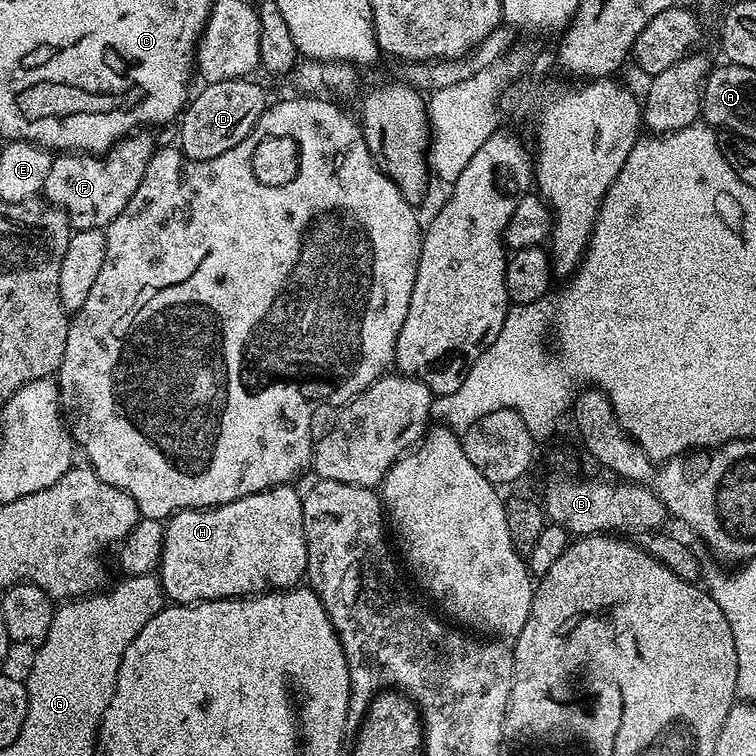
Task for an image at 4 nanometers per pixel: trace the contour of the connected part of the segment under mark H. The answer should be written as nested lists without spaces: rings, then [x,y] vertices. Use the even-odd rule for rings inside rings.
[[[280,484],[216,508],[188,508],[164,524],[158,579],[172,604],[231,600],[295,588],[308,570],[304,502],[292,484]]]

